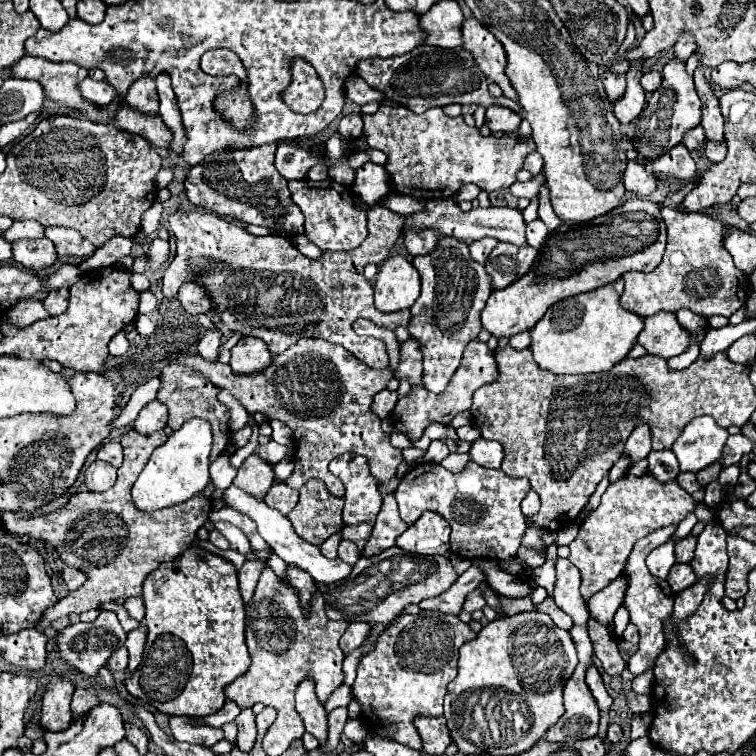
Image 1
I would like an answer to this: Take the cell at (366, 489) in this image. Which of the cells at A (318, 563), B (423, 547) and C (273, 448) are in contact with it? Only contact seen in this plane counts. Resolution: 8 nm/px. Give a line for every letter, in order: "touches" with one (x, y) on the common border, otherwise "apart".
A: apart
B: apart
C: apart

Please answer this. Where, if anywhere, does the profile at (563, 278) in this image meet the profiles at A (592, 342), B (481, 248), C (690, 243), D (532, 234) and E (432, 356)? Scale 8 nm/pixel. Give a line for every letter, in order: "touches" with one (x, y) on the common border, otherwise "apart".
A: touches (567, 297)
B: apart
C: touches (663, 253)
D: touches (544, 240)
E: touches (483, 309)

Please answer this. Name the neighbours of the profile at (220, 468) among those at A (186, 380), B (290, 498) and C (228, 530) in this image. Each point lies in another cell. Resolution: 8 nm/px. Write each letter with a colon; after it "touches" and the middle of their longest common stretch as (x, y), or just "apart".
A: touches (225, 448)
B: apart
C: apart

